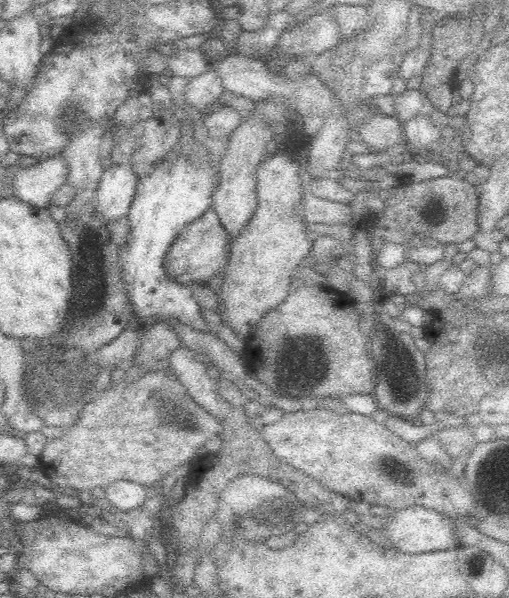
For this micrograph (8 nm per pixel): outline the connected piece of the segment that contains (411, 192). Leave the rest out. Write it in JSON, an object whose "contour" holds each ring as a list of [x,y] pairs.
{"contour":[[[441,176],[430,180],[402,184],[390,190],[386,200],[386,214],[370,220],[364,231],[368,234],[372,250],[376,252],[384,243],[403,244],[412,236],[433,238],[442,244],[457,245],[468,241],[480,231],[478,223],[479,190],[466,180]]]}

